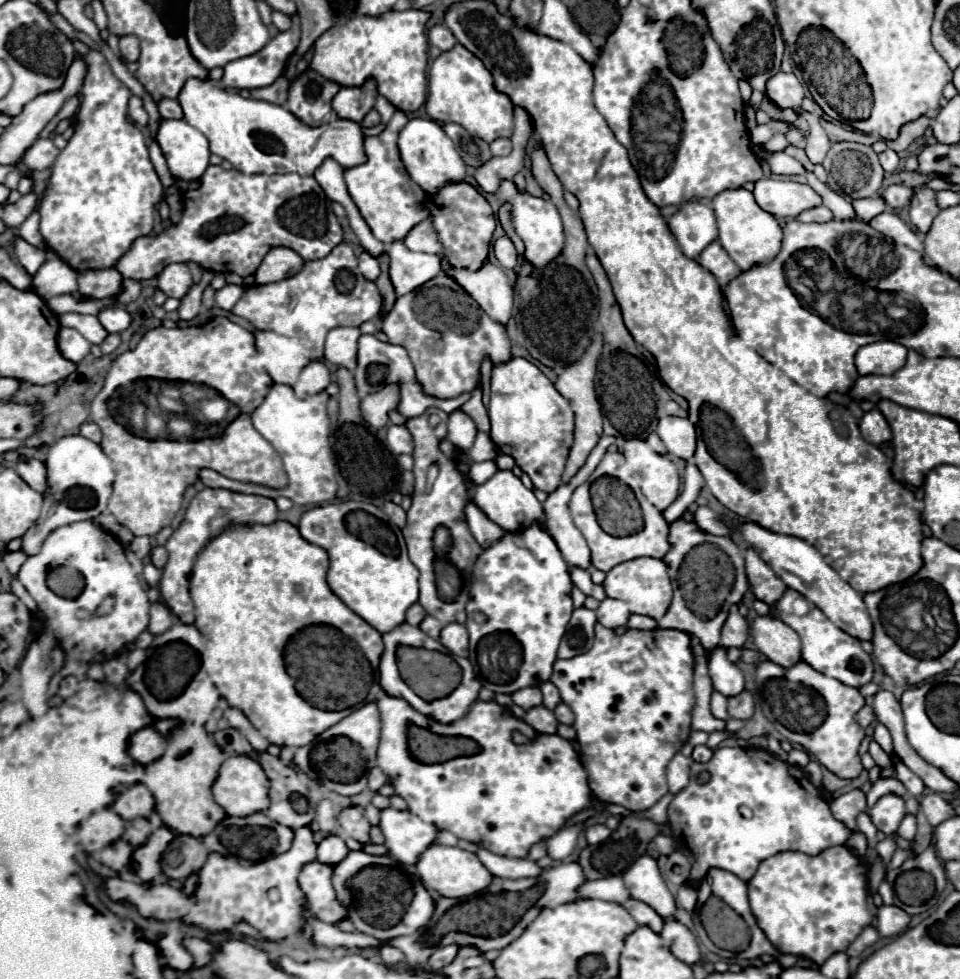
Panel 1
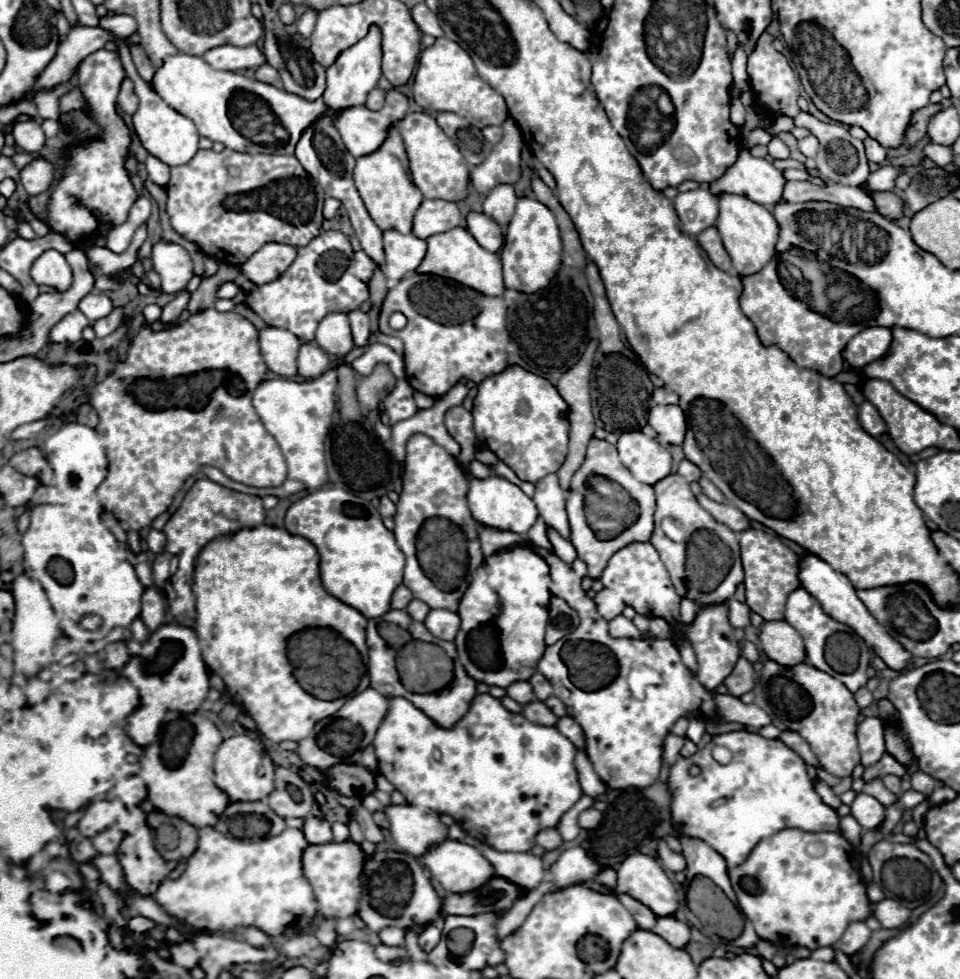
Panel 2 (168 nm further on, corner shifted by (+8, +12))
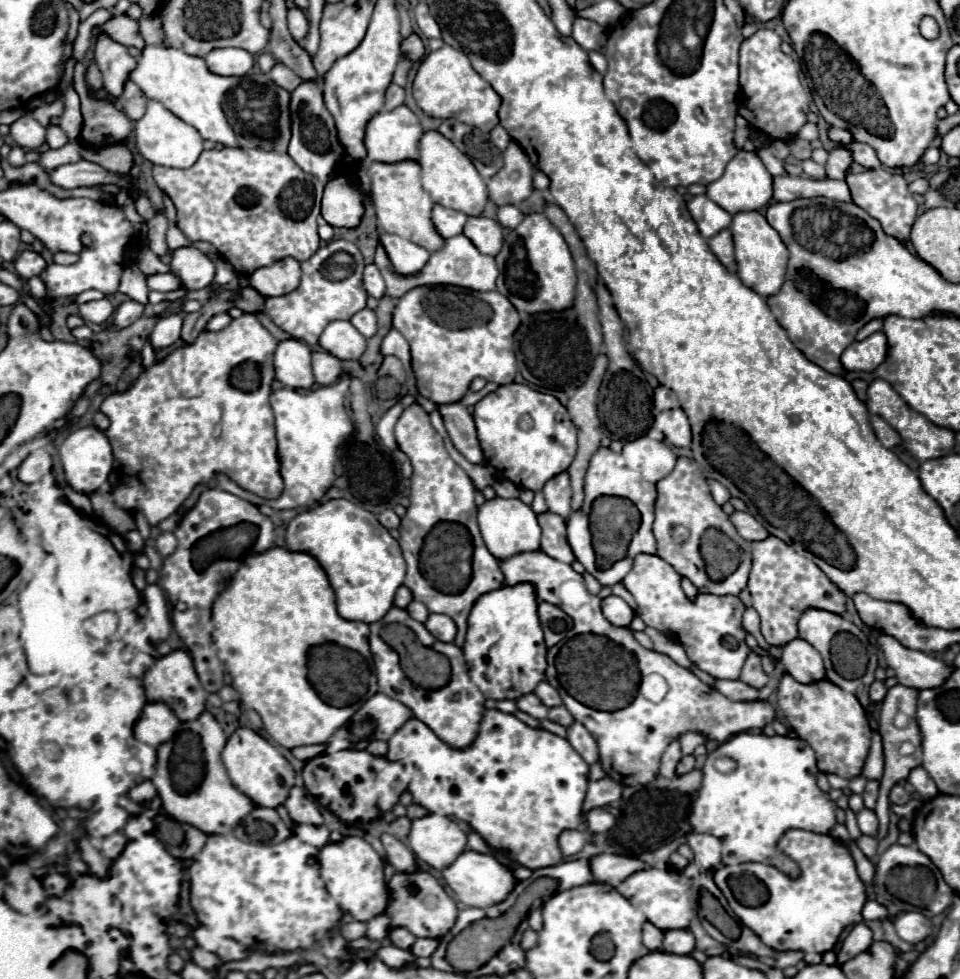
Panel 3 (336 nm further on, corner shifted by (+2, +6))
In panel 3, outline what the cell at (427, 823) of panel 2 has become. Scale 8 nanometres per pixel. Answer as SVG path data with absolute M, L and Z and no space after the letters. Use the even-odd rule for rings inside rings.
M428 814L424 818L412 820L406 842L416 858L436 870L442 870L446 864L454 862L458 852L464 852L466 832L462 832L458 824L446 816Z

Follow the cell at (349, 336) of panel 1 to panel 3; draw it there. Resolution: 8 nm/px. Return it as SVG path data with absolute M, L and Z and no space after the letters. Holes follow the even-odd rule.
M346 320L330 322L318 344L340 360L358 360L366 350L366 338Z

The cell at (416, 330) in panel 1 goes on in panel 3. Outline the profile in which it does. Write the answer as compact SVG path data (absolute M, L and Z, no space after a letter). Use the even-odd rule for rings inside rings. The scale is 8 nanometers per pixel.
M418 286L398 298L392 324L410 344L418 392L434 404L458 402L476 376L496 384L510 384L516 376L512 342L520 316L500 292L476 292L460 286Z

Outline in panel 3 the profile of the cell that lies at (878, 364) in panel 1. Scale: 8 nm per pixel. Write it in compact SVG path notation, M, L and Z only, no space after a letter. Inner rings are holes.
M874 332L860 342L852 342L840 356L844 370L874 372L886 358L886 346L886 336L882 332Z

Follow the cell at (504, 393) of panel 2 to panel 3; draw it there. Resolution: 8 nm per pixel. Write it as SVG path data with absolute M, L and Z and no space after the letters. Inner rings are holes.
M512 382L484 396L474 406L474 422L486 462L518 488L542 490L550 478L568 470L576 456L576 426L568 410L554 396L536 392L526 384ZM522 416L532 418L532 428L520 428Z

